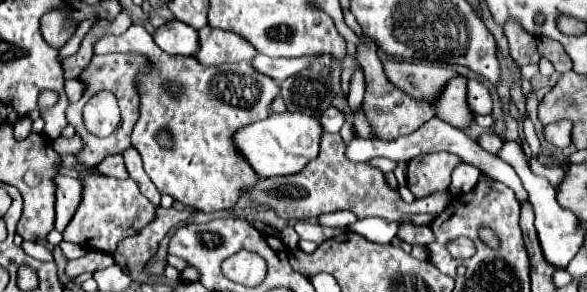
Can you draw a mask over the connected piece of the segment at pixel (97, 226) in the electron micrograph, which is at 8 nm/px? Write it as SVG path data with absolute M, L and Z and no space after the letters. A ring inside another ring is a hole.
M89 175L84 179L84 195L82 203L62 231L64 241L76 243L84 249L96 249L104 253L114 253L118 243L128 237L136 235L142 227L146 227L156 215L156 205L152 205L138 189L138 185L131 179L118 180L110 177Z

